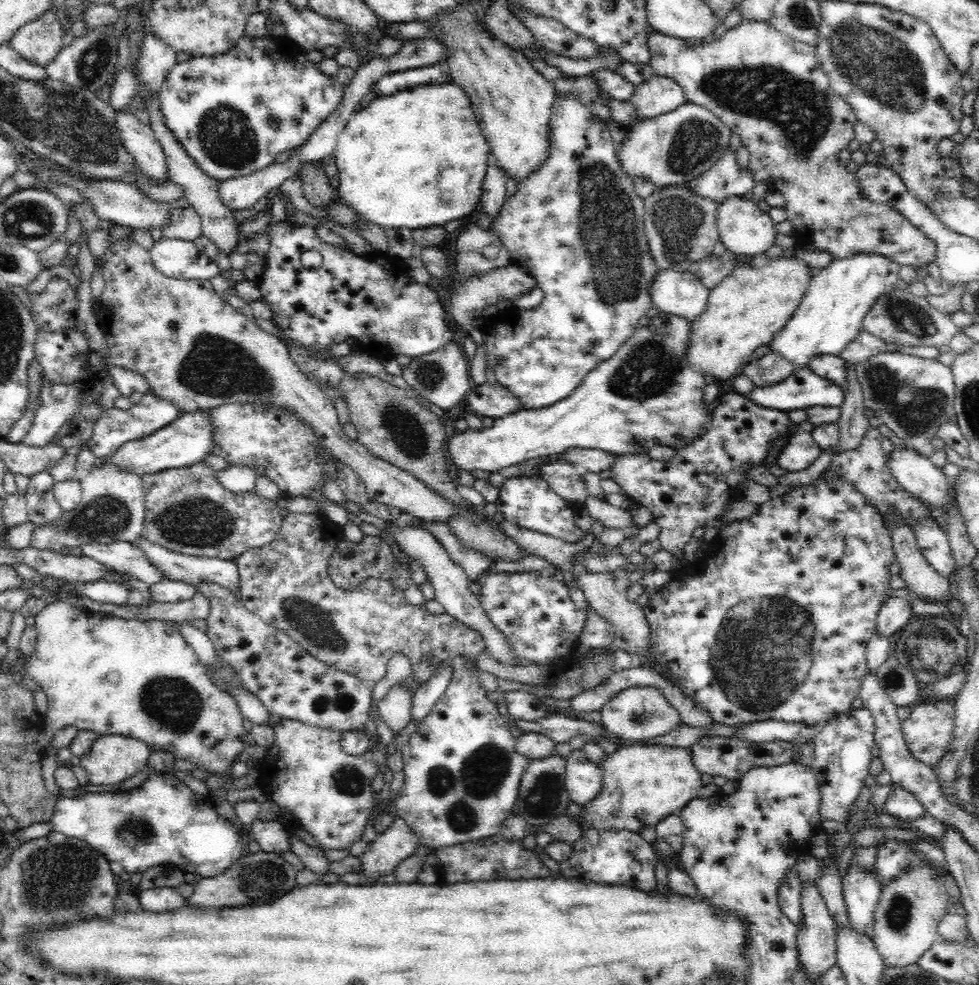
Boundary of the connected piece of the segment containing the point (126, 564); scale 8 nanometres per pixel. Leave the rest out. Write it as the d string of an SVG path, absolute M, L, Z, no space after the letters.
M120 540L101 546L86 544L86 546L82 546L82 552L85 556L95 559L106 567L110 567L122 575L137 578L150 587L168 580L157 568L152 566L152 563L148 562L148 557L144 551L140 550L136 541L130 543Z

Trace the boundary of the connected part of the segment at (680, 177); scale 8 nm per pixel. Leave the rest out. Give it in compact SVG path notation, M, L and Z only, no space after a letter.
M685 103L678 106L676 110L668 112L668 114L638 121L632 126L626 127L625 138L622 140L620 148L616 150L616 157L619 158L625 174L632 180L643 178L657 189L672 187L673 185L684 186L691 179L699 178L716 165L722 154L729 148L730 134L731 128L726 126L707 108Z

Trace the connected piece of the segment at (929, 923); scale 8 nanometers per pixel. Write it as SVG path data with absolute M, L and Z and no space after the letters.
M929 866L902 870L891 882L882 885L878 904L872 914L870 937L882 957L884 969L914 964L918 957L938 940L937 924L946 913L947 892L939 886Z

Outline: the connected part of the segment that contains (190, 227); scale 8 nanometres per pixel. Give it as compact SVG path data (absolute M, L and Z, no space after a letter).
M171 205L168 220L160 226L164 238L179 238L194 242L202 232L201 220L194 207L177 207Z

